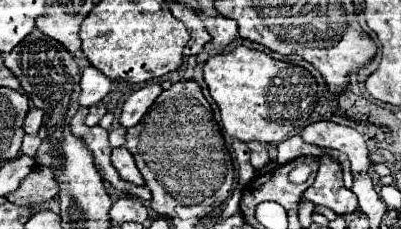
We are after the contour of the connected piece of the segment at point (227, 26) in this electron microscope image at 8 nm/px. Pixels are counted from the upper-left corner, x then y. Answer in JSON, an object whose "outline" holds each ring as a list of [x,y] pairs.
{"outline":[[[225,16],[205,18],[205,28],[211,34],[211,42],[207,44],[207,52],[223,52],[235,38],[237,38],[237,24]]]}

